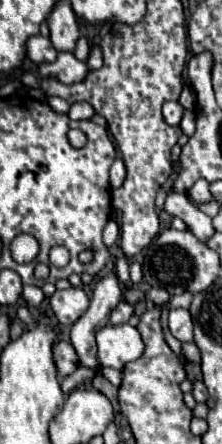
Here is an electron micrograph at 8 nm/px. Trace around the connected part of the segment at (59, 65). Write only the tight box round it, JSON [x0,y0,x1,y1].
[39,51,87,83]

